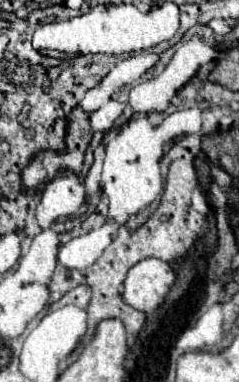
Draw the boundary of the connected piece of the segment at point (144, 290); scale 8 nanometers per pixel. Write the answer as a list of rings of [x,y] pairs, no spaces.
[[[146,257],[128,271],[122,297],[134,309],[152,313],[164,301],[174,281],[176,273],[166,261]]]

